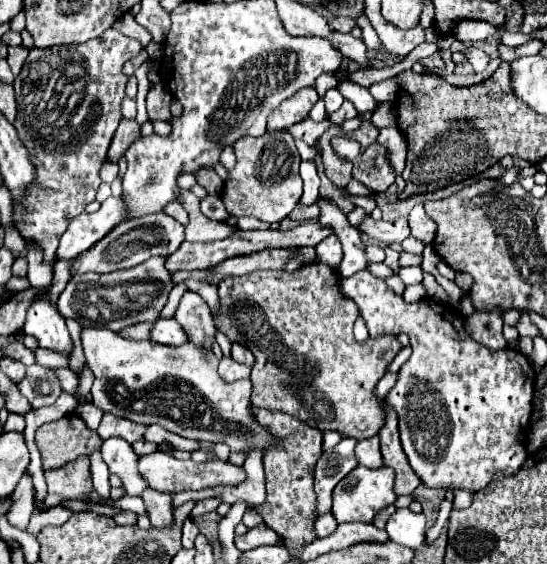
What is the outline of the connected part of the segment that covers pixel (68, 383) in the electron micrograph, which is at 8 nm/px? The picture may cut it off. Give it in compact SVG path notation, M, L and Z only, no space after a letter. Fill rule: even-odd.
M58 368L56 372L60 374L62 390L64 390L64 392L68 392L68 394L72 394L72 396L78 400L78 404L86 402L86 398L84 398L84 396L80 396L80 394L76 392L76 390L78 390L78 376L76 376L70 368Z

